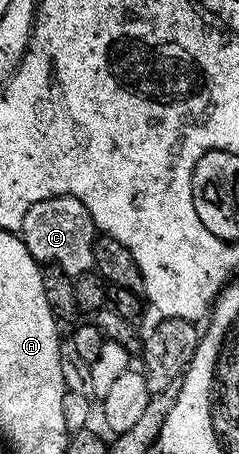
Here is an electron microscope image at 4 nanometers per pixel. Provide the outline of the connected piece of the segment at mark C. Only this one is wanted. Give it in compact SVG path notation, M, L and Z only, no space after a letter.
M58 195L33 205L23 218L21 238L36 263L51 263L47 265L54 265L68 277L76 277L94 268L97 228L89 209L85 209L77 197Z

